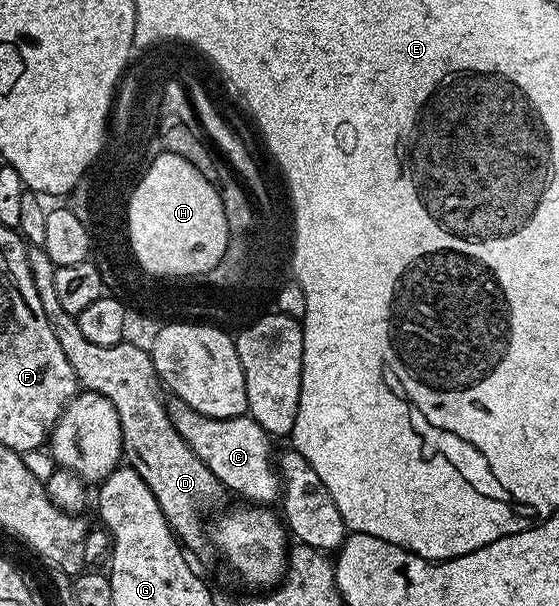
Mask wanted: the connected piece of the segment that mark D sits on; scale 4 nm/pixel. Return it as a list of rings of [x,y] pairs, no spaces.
[[[30,246],[27,261],[31,265],[31,281],[35,281],[35,293],[39,293],[39,301],[43,304],[43,313],[47,313],[47,321],[55,338],[63,348],[67,361],[71,361],[71,369],[75,369],[78,384],[84,390],[107,397],[107,401],[115,405],[115,413],[119,413],[123,455],[128,466],[134,467],[139,477],[143,477],[145,484],[153,490],[155,501],[159,501],[159,509],[163,509],[169,528],[178,540],[190,552],[199,550],[207,543],[205,518],[218,510],[216,507],[220,505],[221,498],[226,498],[227,492],[215,473],[211,473],[211,469],[207,469],[207,465],[195,457],[187,441],[179,437],[175,425],[171,425],[157,371],[153,368],[152,354],[146,348],[144,351],[129,343],[130,341],[110,347],[87,341],[79,329],[76,315],[63,309],[63,304],[55,293],[57,267],[51,257],[47,257],[45,248]]]

